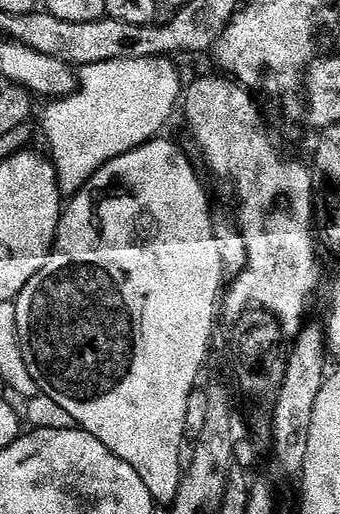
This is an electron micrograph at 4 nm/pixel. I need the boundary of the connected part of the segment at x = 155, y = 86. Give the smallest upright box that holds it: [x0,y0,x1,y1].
[42,57,184,195]

